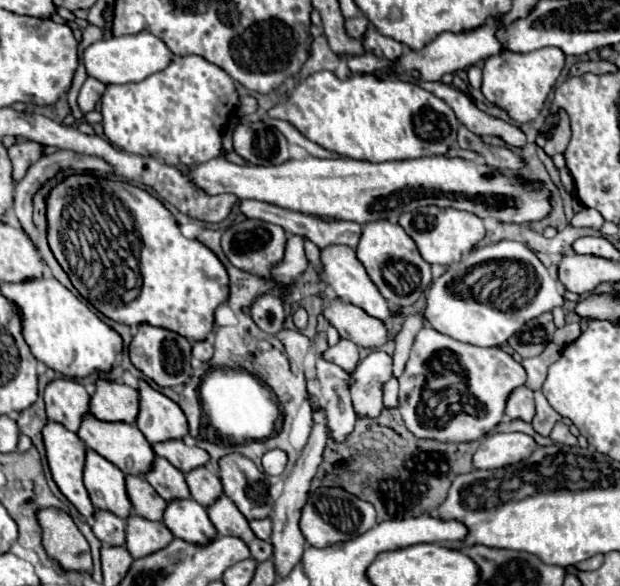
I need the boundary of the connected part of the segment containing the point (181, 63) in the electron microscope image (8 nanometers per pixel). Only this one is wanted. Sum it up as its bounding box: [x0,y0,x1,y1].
[101,55,248,167]

